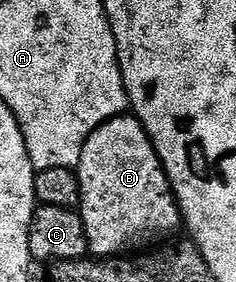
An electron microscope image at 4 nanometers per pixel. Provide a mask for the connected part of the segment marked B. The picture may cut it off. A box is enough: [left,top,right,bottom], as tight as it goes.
[75,116,182,257]

